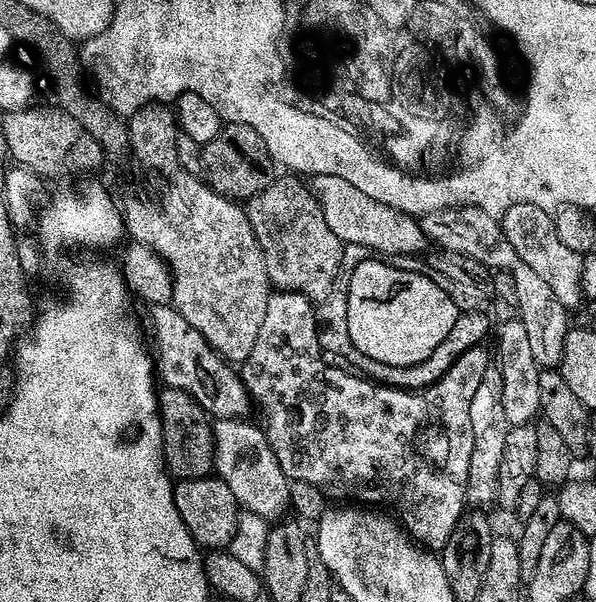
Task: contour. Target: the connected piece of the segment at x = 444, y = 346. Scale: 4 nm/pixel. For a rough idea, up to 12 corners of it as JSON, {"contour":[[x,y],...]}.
{"contour":[[347,291],[316,301],[317,340],[376,383],[430,388],[467,350],[484,345],[489,312],[458,312],[447,338],[415,366],[355,350]]}

